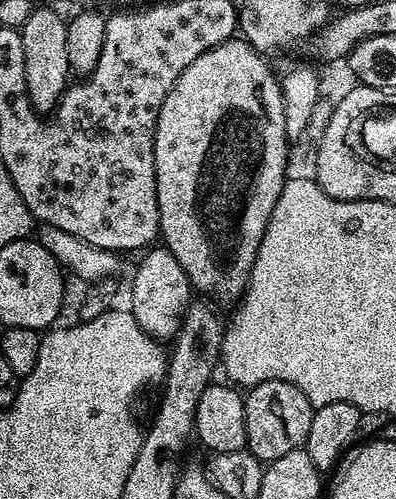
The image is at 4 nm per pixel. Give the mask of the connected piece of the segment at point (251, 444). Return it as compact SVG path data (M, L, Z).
M279 380L260 382L255 388L245 393L246 397L246 447L256 458L263 462L269 462L276 458L284 458L284 454L292 454L292 450L302 448L308 438L308 430L312 427L314 417L314 405L308 402L308 398L296 386Z

